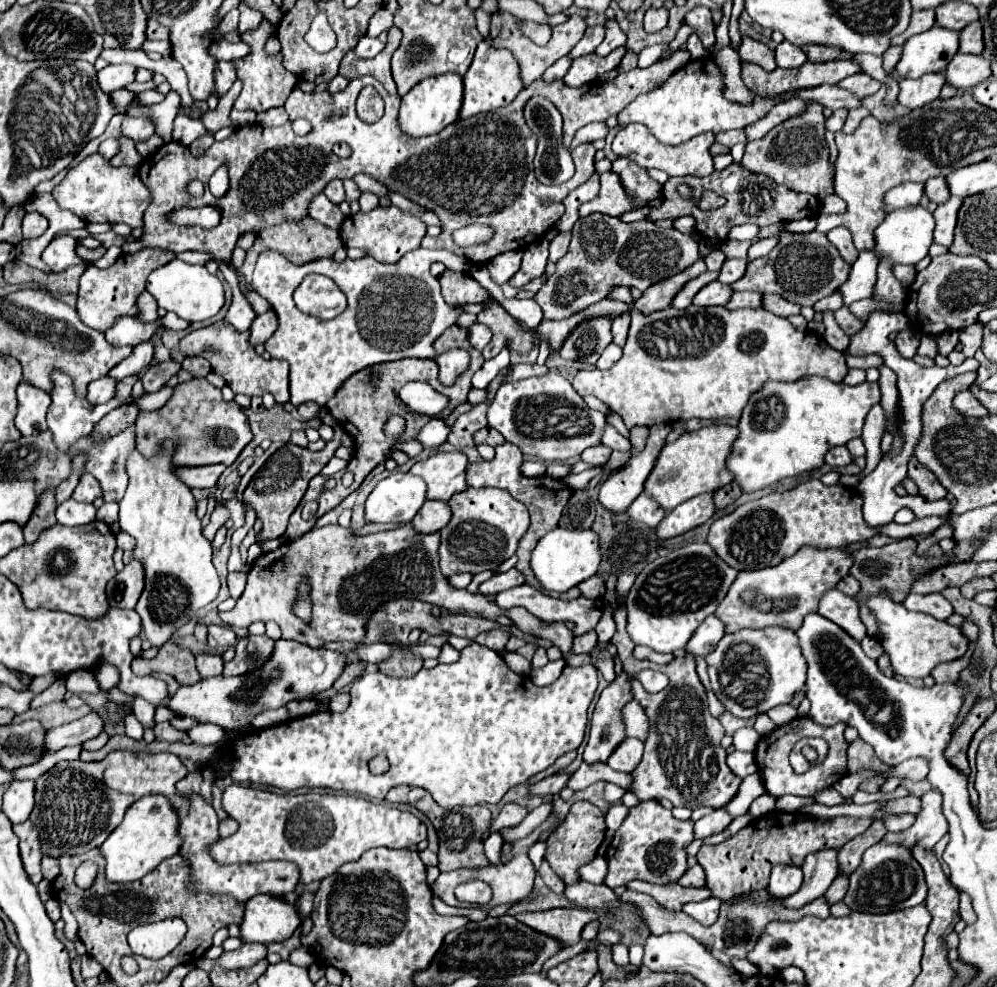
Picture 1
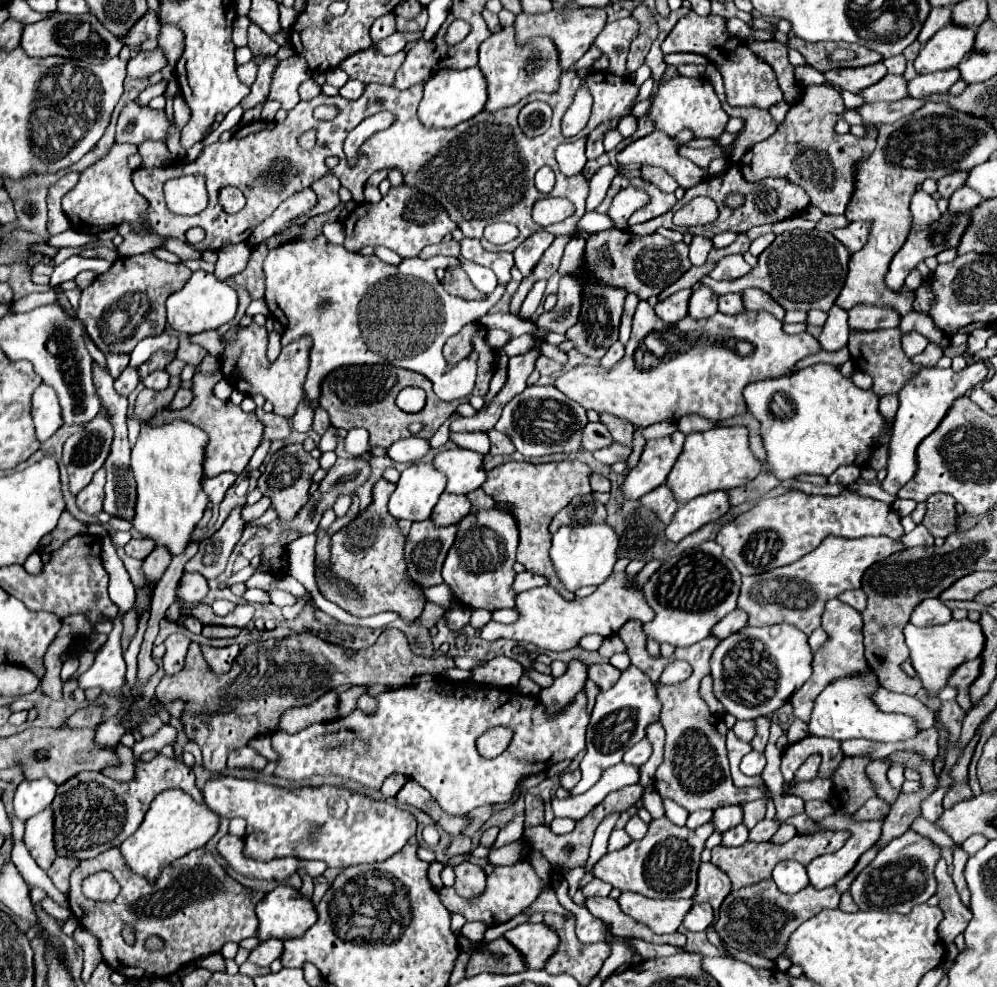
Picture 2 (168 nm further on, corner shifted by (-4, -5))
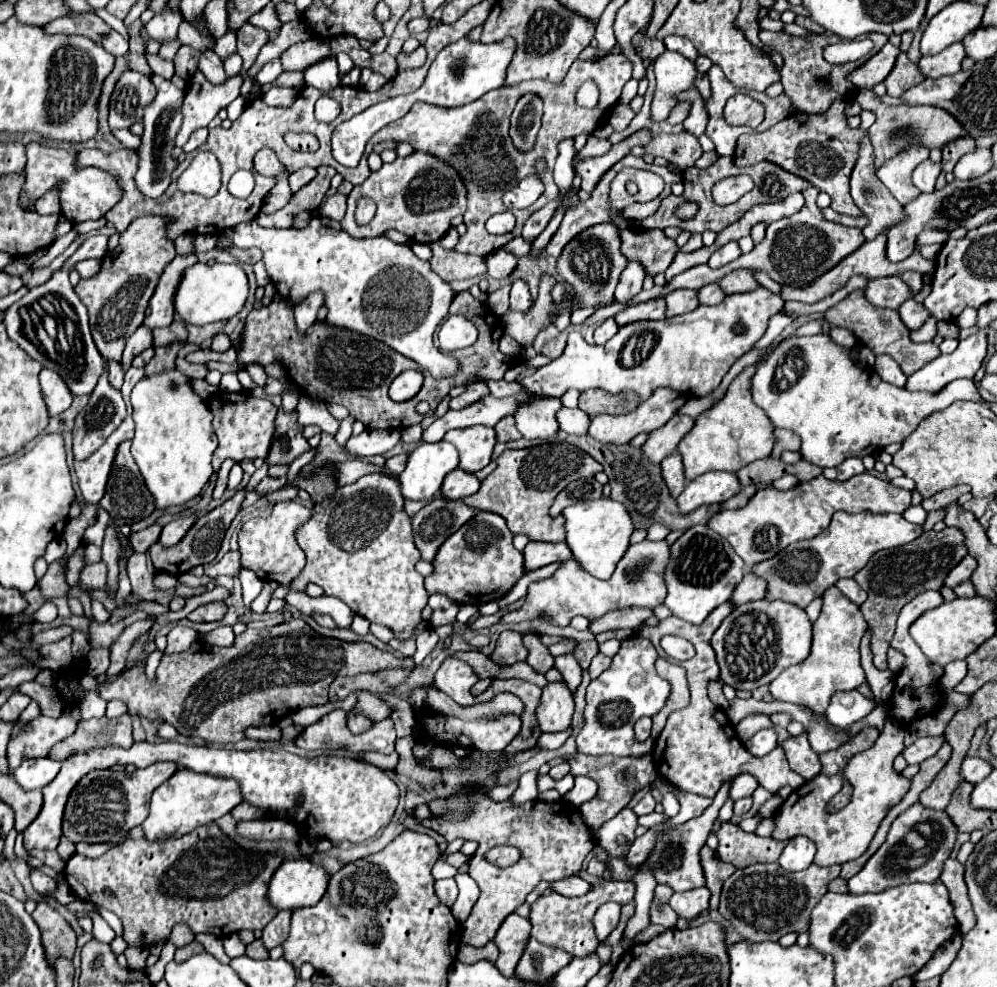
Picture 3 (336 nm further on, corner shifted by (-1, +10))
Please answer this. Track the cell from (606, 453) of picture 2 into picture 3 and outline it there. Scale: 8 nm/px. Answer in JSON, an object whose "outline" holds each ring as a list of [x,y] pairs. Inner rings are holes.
{"outline":[[[658,389],[650,401],[642,401],[634,413],[628,415],[596,415],[592,417],[592,425],[588,435],[600,443],[624,445],[638,433],[650,433],[670,421],[676,413],[676,397],[678,407],[684,405],[686,397],[674,393],[670,389]]]}

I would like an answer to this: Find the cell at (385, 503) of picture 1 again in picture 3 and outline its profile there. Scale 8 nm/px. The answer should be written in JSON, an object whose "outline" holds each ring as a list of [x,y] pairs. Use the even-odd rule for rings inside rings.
{"outline":[[[438,441],[438,443],[420,443],[410,455],[408,455],[408,463],[406,469],[398,475],[400,485],[402,485],[402,495],[404,499],[412,499],[412,501],[426,501],[432,499],[432,495],[436,491],[440,491],[444,477],[454,471],[458,467],[458,451],[454,449],[454,445],[446,443],[446,441]]]}

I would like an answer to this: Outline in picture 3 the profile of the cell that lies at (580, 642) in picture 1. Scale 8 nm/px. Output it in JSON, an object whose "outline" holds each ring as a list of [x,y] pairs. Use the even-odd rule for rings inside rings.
{"outline":[[[566,681],[546,683],[546,687],[542,689],[540,703],[536,707],[538,727],[546,733],[566,731],[572,723],[572,713],[574,713],[574,699],[572,691],[568,689],[568,683]]]}

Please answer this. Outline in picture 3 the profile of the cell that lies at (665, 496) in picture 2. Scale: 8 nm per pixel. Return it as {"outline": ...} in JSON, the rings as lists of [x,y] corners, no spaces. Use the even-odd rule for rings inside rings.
{"outline":[[[672,453],[662,461],[662,477],[672,497],[678,497],[684,491],[684,469],[678,453]]]}

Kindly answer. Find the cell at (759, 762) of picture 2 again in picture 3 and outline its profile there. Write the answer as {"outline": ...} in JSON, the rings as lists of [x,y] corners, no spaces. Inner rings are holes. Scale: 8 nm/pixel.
{"outline":[[[762,729],[744,745],[752,755],[762,757],[777,746],[777,734],[774,733],[774,729]]]}

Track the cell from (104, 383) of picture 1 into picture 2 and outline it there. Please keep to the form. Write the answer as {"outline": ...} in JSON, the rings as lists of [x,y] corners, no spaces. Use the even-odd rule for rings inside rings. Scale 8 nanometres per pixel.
{"outline":[[[127,366],[121,372],[121,376],[115,380],[115,390],[121,392],[123,396],[129,396],[137,388],[137,384],[139,384],[139,372],[137,372],[137,368],[129,368]]]}

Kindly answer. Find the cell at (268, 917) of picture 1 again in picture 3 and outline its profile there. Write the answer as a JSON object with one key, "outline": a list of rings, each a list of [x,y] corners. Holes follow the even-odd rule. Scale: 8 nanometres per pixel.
{"outline":[[[308,859],[286,861],[268,883],[268,903],[278,911],[296,911],[316,905],[328,885],[328,875]]]}

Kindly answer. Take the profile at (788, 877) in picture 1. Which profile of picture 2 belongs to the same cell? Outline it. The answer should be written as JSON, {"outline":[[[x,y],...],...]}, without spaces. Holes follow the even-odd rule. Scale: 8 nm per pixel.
{"outline":[[[795,860],[779,862],[773,870],[773,880],[775,880],[777,888],[787,894],[795,894],[795,892],[803,890],[805,886],[809,886],[809,876],[807,876],[805,866]]]}

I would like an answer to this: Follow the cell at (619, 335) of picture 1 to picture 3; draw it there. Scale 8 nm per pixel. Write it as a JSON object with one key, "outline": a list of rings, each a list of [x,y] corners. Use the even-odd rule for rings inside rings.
{"outline":[[[630,261],[628,267],[620,275],[620,283],[616,287],[616,301],[620,305],[632,301],[642,291],[644,277],[646,277],[646,273],[644,273],[642,265],[636,265],[634,261]]]}

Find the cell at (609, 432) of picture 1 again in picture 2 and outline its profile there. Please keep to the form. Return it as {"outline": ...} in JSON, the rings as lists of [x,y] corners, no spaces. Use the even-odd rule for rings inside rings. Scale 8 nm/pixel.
{"outline":[[[589,422],[585,426],[585,436],[583,436],[583,450],[589,450],[589,452],[595,452],[599,448],[605,448],[613,442],[609,430],[599,424],[599,422]]]}

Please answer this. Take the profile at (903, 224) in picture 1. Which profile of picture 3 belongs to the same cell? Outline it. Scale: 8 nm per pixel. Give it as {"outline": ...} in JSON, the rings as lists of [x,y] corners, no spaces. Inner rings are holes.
{"outline":[[[924,161],[924,163],[920,163],[916,169],[914,169],[914,173],[912,173],[912,181],[914,181],[914,185],[918,187],[918,189],[924,189],[924,191],[928,191],[928,189],[934,189],[934,183],[936,183],[936,177],[940,175],[940,165],[936,165],[936,163],[932,163],[932,161]]]}

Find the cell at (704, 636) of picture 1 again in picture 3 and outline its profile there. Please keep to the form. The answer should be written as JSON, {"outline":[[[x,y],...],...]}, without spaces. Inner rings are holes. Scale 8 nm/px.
{"outline":[[[746,573],[744,581],[734,589],[730,603],[732,605],[744,605],[744,603],[764,599],[764,591],[766,591],[766,581],[762,581],[760,577],[756,577],[752,573]]]}

